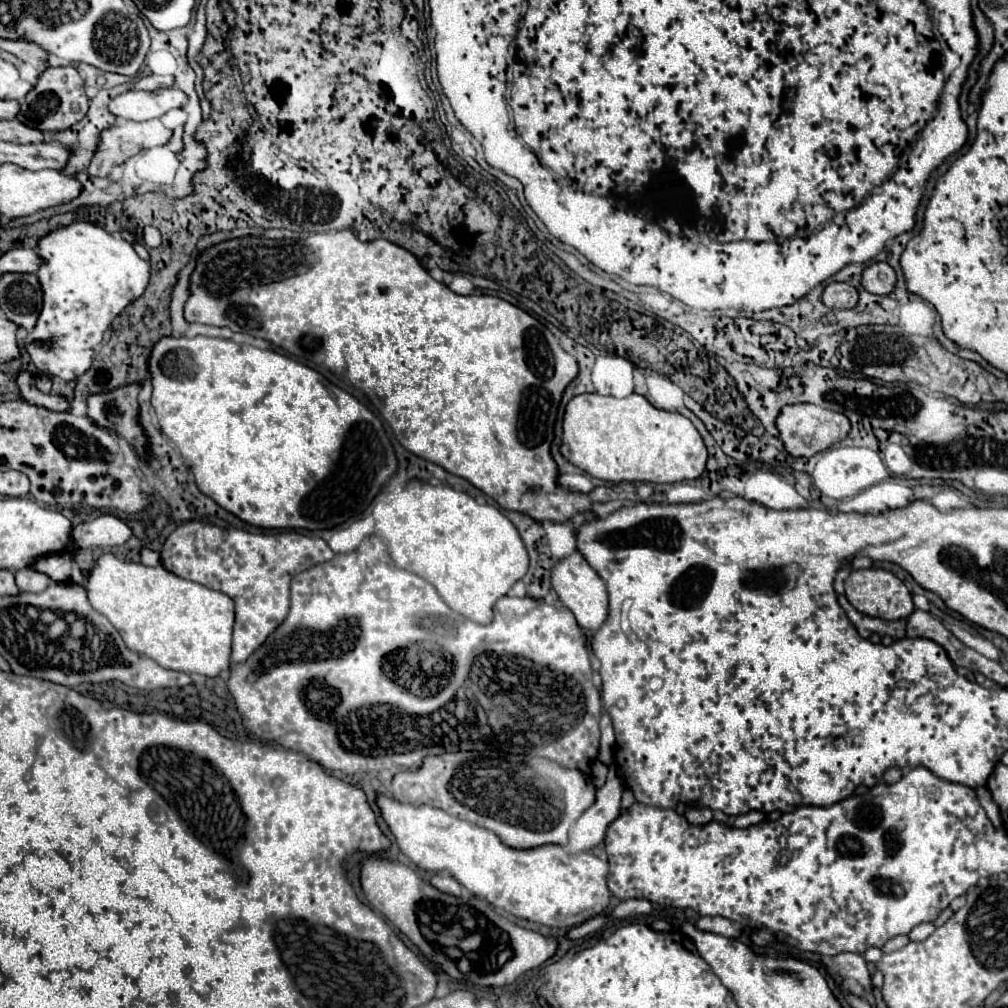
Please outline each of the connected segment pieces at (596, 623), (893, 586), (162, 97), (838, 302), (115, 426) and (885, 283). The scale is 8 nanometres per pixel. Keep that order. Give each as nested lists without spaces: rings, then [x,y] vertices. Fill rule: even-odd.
[[[580,552],[570,554],[568,558],[560,560],[552,568],[552,588],[556,590],[556,594],[560,596],[560,600],[564,602],[564,606],[572,610],[572,614],[576,616],[576,622],[584,630],[596,632],[606,622],[606,618],[608,618],[608,594],[606,594],[606,586],[604,586],[602,578],[598,576],[598,572],[590,568],[590,564],[586,562],[586,558]]]
[[[870,568],[870,570],[854,570],[848,578],[846,578],[846,598],[848,602],[868,614],[868,616],[876,616],[876,618],[884,618],[884,620],[902,620],[908,618],[914,612],[914,602],[912,602],[912,594],[908,592],[908,588],[904,586],[902,580],[898,580],[892,572],[888,570],[878,570],[878,568]]]
[[[162,88],[156,92],[128,90],[110,102],[110,112],[128,120],[152,120],[160,118],[172,108],[182,108],[188,96],[178,88]]]
[[[832,282],[826,286],[822,302],[828,308],[854,308],[858,304],[858,290],[852,284]]]
[[[126,384],[106,394],[88,398],[88,416],[102,428],[122,434],[144,458],[146,436],[138,424],[138,392],[140,384]]]
[[[874,262],[864,270],[862,286],[872,294],[890,294],[896,286],[896,272],[886,262]]]

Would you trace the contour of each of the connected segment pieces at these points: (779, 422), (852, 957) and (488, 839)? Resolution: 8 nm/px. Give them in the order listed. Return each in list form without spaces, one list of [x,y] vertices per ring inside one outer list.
[[[792,404],[788,408],[782,408],[780,416],[776,418],[776,426],[780,430],[780,438],[784,442],[784,448],[792,456],[804,456],[810,458],[832,444],[844,440],[850,432],[850,420],[844,414],[814,406],[814,404]]]
[[[842,952],[842,954],[836,954],[836,956],[832,958],[832,964],[834,964],[834,968],[836,968],[842,976],[858,980],[866,990],[872,988],[870,972],[868,972],[868,968],[866,968],[866,960],[864,960],[862,954]]]
[[[378,794],[382,818],[390,826],[400,850],[422,870],[448,870],[474,896],[488,900],[518,918],[536,924],[572,928],[602,914],[608,908],[610,892],[606,886],[608,862],[590,852],[570,854],[556,844],[538,846],[532,850],[514,850],[500,842],[494,832],[458,820],[434,806],[400,804]]]

